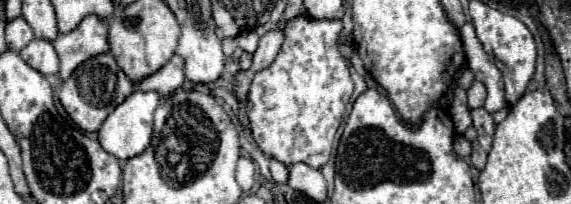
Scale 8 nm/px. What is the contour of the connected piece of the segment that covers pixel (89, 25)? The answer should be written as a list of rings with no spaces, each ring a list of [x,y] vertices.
[[[87,16],[73,32],[59,34],[53,48],[61,62],[59,78],[67,80],[81,62],[109,50],[107,26],[97,16]]]

